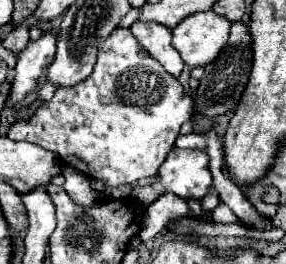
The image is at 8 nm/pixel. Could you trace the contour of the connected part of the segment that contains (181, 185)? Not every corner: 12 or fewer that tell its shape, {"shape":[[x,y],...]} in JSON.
{"shape":[[171,148],[157,184],[137,188],[145,206],[173,192],[203,198],[213,184],[201,148]]}

